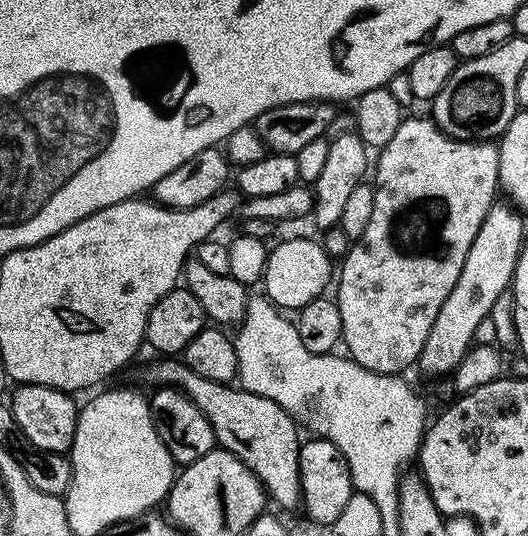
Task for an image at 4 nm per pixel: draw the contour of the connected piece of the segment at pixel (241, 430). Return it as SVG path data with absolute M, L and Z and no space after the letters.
M171 357L159 361L152 369L151 375L160 379L160 384L178 387L184 391L205 413L209 425L213 425L215 442L220 448L233 453L263 483L268 500L279 507L298 508L301 503L299 493L299 448L301 438L296 420L281 405L269 401L269 397L257 397L257 393L244 391L238 385L228 385L209 381L193 369L189 369L178 358Z

